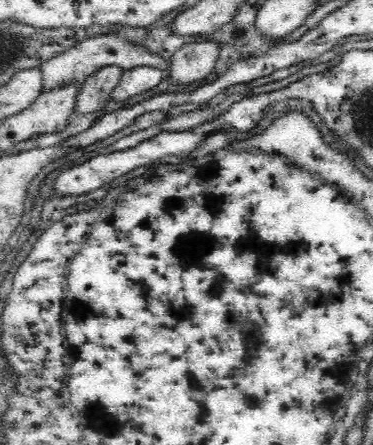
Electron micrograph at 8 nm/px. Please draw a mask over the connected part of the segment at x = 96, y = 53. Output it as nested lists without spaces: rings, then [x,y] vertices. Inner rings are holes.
[[[108,33],[86,38],[76,43],[73,48],[62,50],[60,53],[59,56],[50,58],[40,64],[41,73],[43,73],[41,92],[48,91],[53,87],[62,87],[63,85],[82,86],[88,76],[107,65],[117,65],[123,70],[149,66],[159,68],[164,72],[169,66],[169,61],[159,56],[159,54],[154,54],[154,52],[139,45],[133,45],[131,41],[121,37],[119,33]]]

